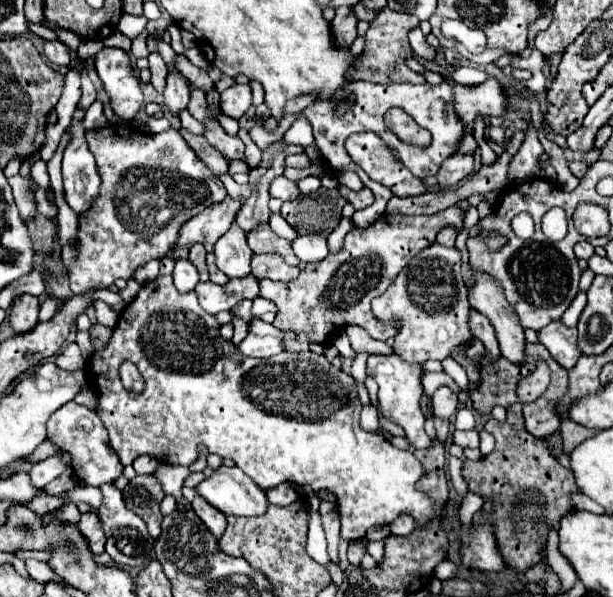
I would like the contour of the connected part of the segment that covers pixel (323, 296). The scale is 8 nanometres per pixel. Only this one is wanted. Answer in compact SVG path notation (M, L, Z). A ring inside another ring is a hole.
M451 206L433 216L381 216L369 228L353 228L339 252L329 254L325 260L307 264L301 274L291 282L259 280L259 296L271 300L277 306L273 326L281 332L293 332L293 340L283 340L287 352L309 350L311 344L325 346L339 330L355 324L365 328L375 340L387 340L397 334L395 326L385 326L375 320L371 312L371 300L387 290L405 264L423 248L435 242L437 232L453 224L463 228L465 212L459 206Z

